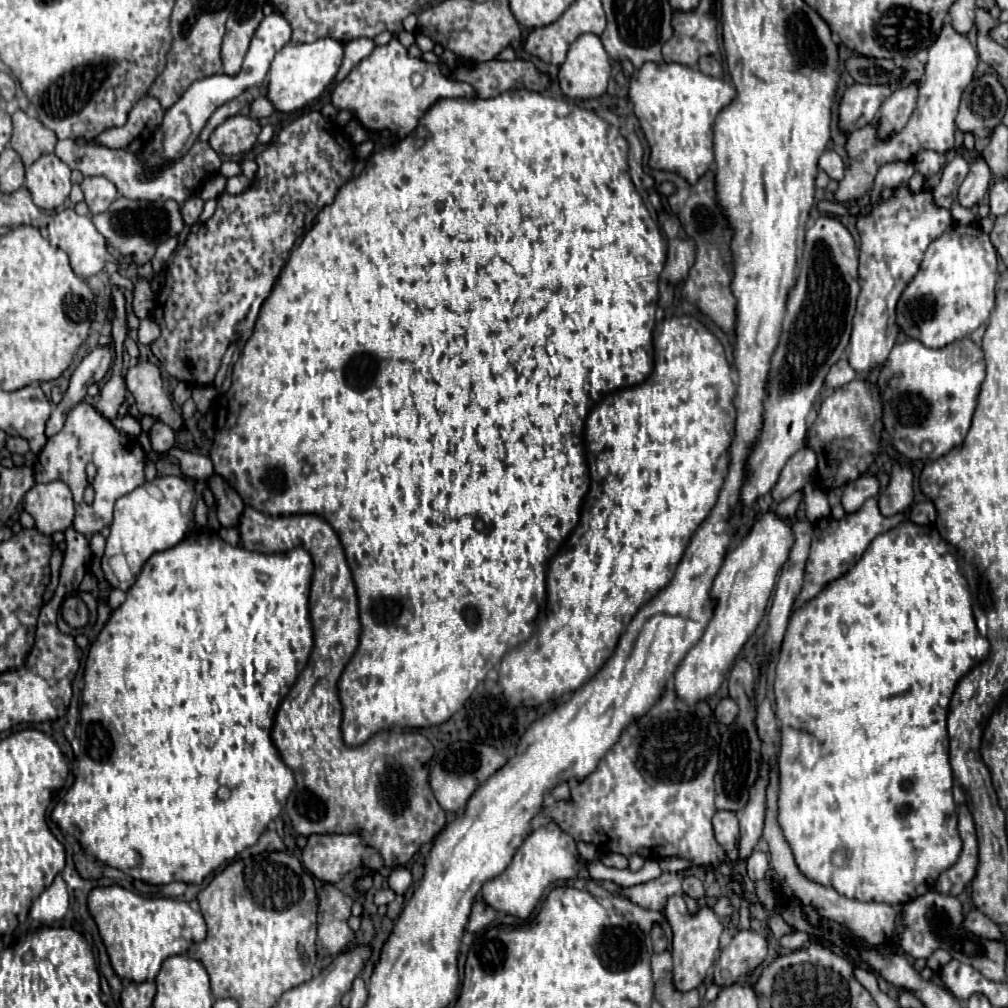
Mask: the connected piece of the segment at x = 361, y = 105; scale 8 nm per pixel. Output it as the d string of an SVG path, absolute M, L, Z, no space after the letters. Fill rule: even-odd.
M392 38L384 46L376 46L374 52L360 60L352 72L332 90L332 104L340 110L350 110L366 130L388 128L398 138L408 136L424 112L442 98L472 98L474 88L466 82L446 78L438 64L428 64L422 58L410 58L406 48ZM414 76L420 80L414 84Z

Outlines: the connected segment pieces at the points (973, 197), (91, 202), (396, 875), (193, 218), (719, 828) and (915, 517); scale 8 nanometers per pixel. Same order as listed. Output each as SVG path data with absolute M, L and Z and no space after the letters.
M978 158L970 164L970 172L960 184L958 202L964 208L972 208L976 202L984 198L984 194L988 192L988 184L990 184L990 168L982 158Z
M88 176L84 178L80 188L84 192L84 202L88 204L92 214L104 212L104 208L108 208L108 204L112 204L112 200L116 198L116 186L104 176Z
M394 868L390 872L390 878L388 878L388 884L390 888L396 892L396 894L404 894L410 884L412 884L412 874L406 870L406 868Z
M192 196L192 198L188 198L188 200L184 202L184 206L182 206L182 216L184 216L184 222L186 222L188 226L192 226L192 224L198 222L200 212L202 212L202 206L204 206L204 200L198 198L198 196Z
M716 812L714 814L714 836L716 842L726 850L732 852L738 842L738 814L736 812Z
M930 500L914 504L910 508L910 520L914 524L934 524L934 520L936 520L936 508L934 508L934 504Z

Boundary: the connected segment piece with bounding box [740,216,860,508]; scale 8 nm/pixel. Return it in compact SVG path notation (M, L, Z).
M820 216L806 230L802 268L794 290L788 296L786 318L782 324L780 344L772 356L768 374L768 398L764 400L764 432L748 458L748 478L742 486L742 508L748 508L758 496L772 490L788 458L804 448L806 418L814 398L832 364L844 354L852 316L858 298L858 250L848 228L832 216Z

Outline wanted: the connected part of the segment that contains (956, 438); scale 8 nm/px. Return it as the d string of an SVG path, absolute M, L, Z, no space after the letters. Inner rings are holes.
M970 338L936 350L926 348L918 340L896 344L878 376L882 422L884 430L890 434L892 446L910 460L936 460L960 446L968 434L984 374L984 354ZM924 440L934 444L930 456L920 450Z

